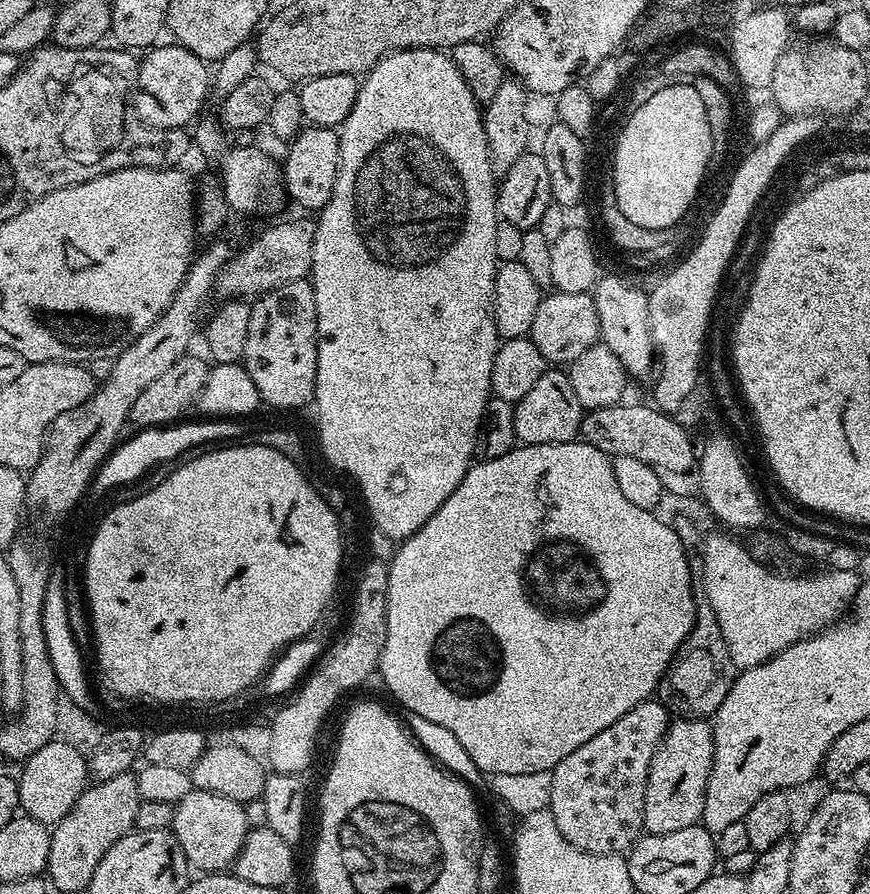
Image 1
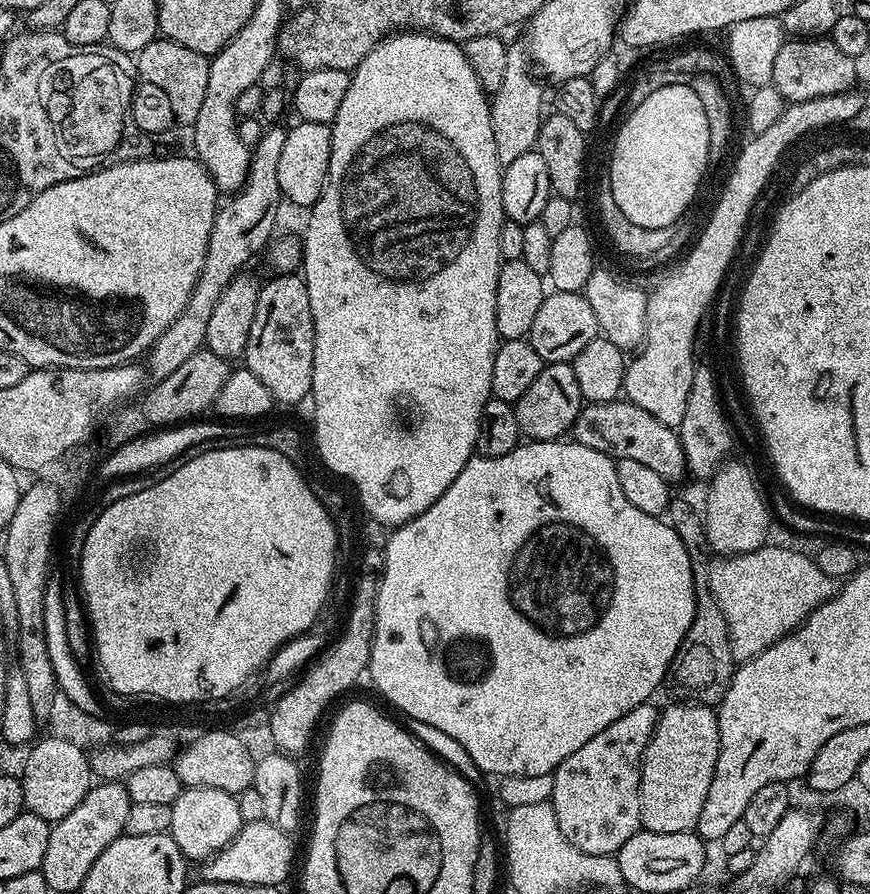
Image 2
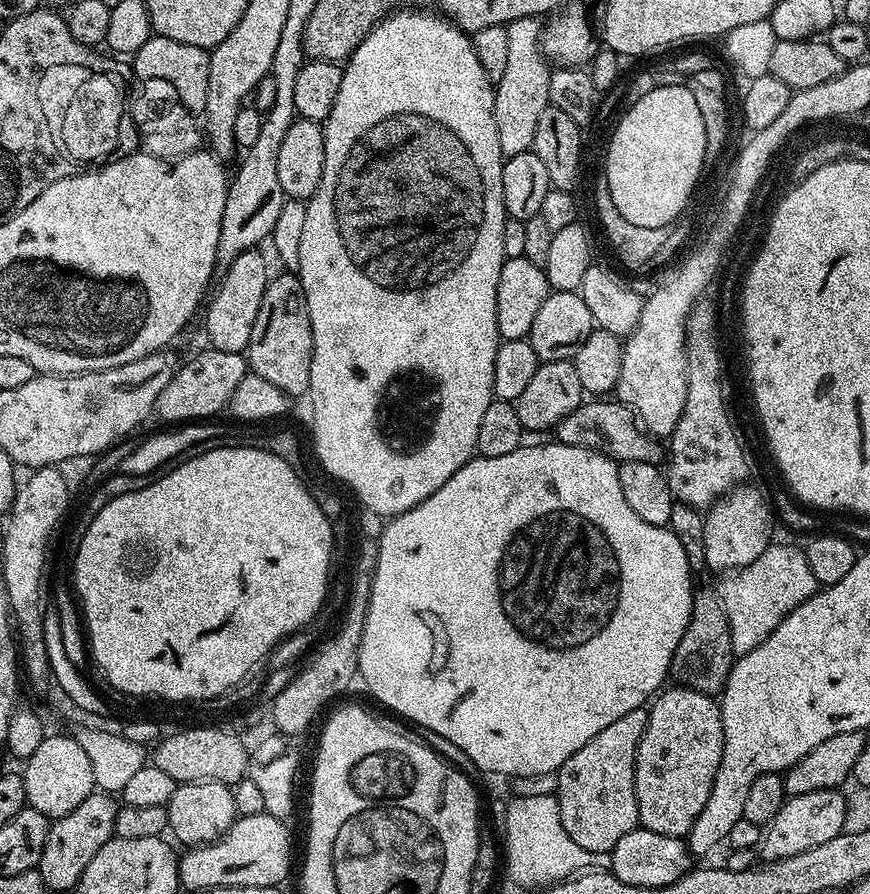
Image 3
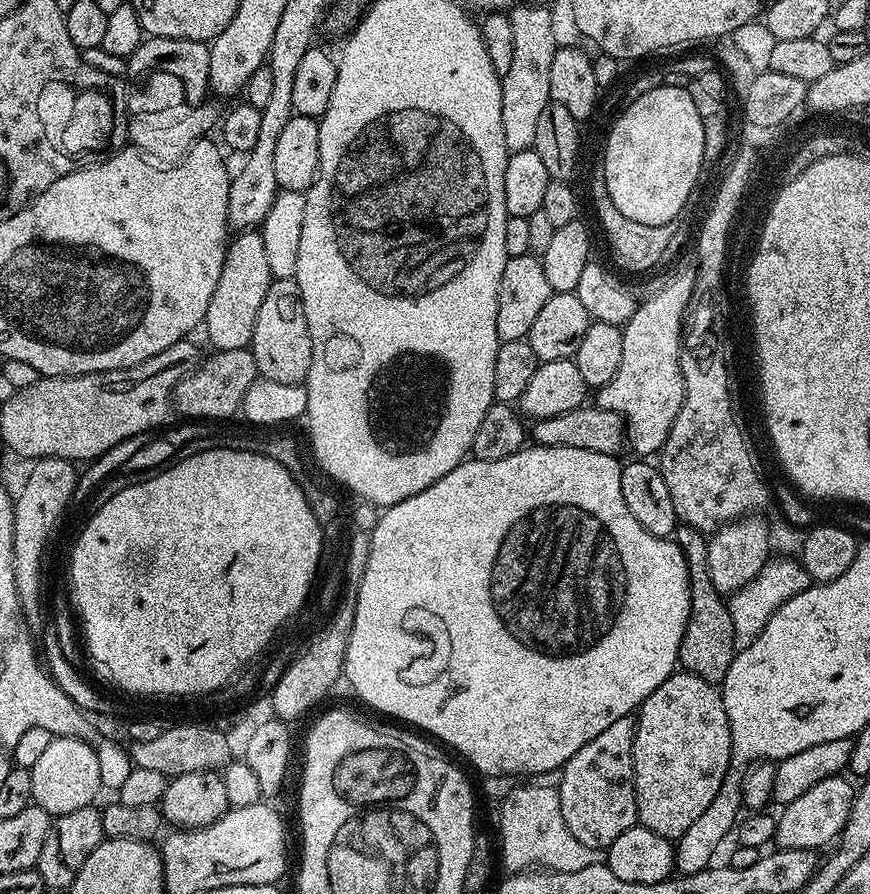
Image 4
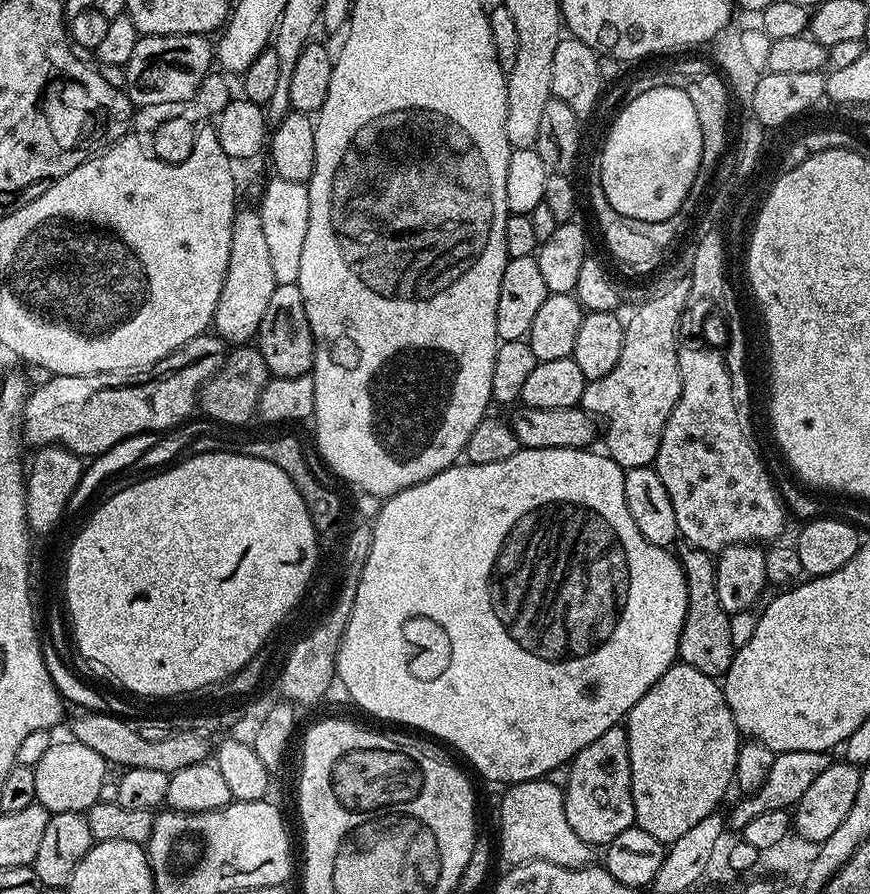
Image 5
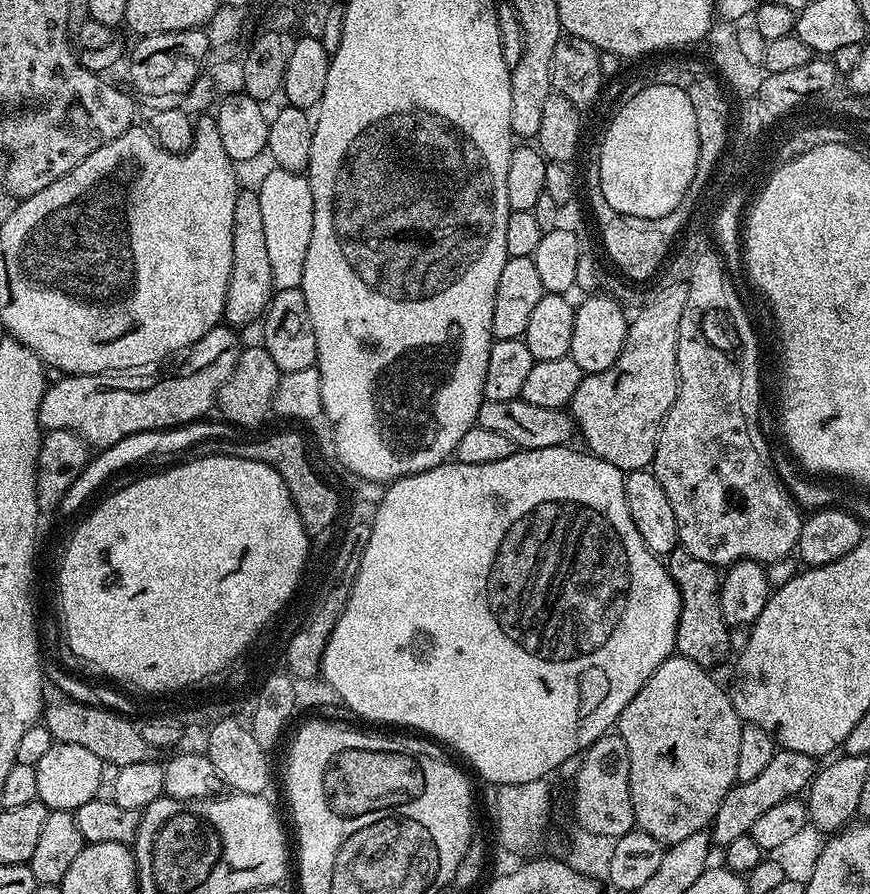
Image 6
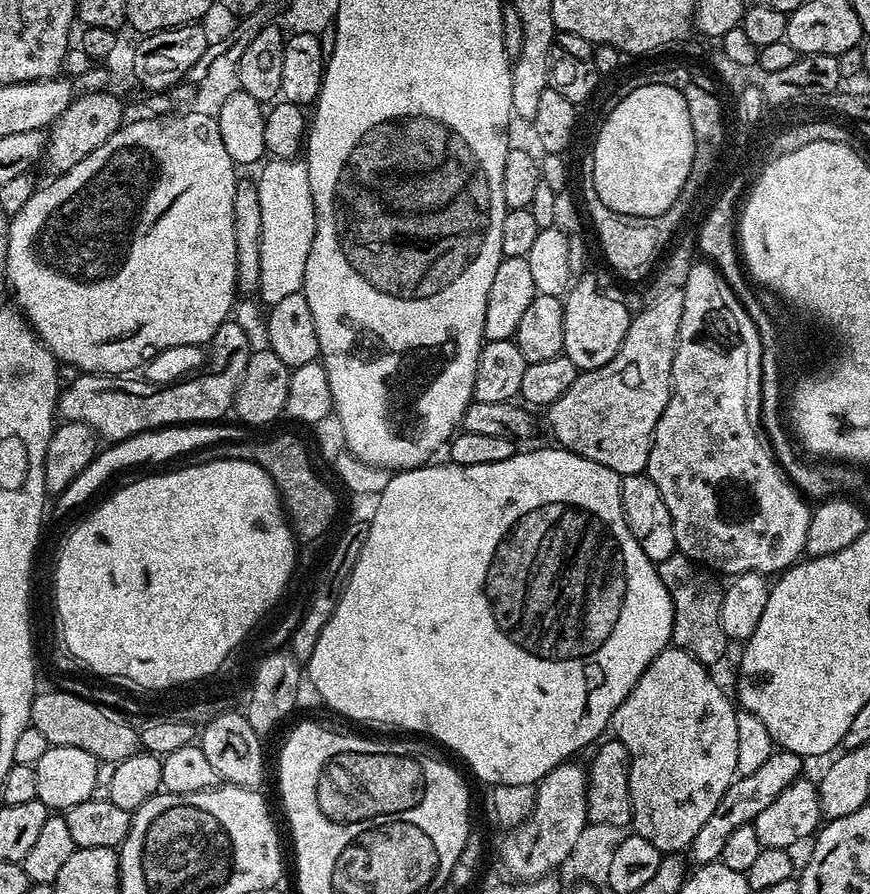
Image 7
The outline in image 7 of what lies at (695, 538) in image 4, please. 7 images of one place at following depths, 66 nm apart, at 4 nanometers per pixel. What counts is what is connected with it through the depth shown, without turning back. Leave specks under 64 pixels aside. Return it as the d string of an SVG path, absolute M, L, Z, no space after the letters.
M676 551L673 556L659 561L656 572L662 578L666 590L672 599L672 638L671 643L686 650L698 663L713 666L730 648L730 642L722 634L720 611L724 588L711 571L705 570L689 556Z

